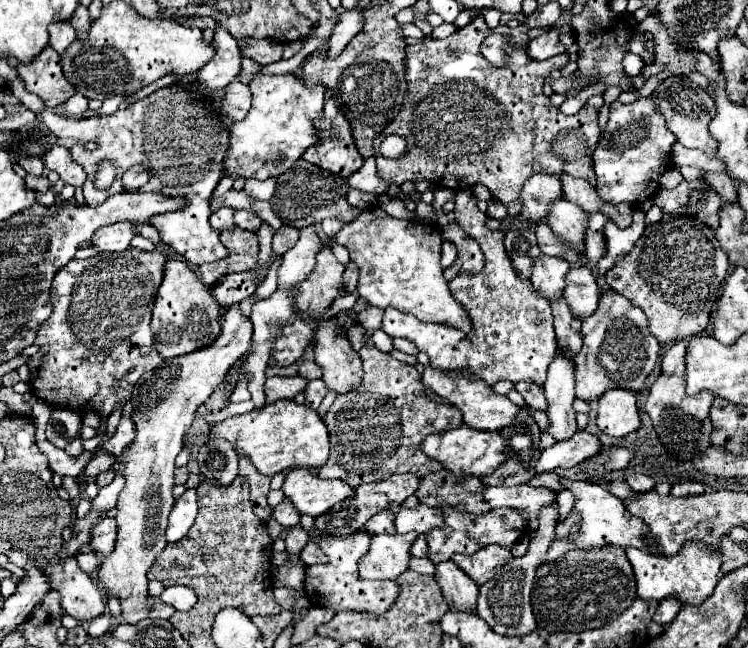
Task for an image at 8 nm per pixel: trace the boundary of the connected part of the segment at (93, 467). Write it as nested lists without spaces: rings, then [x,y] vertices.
[[[100,451],[100,453],[86,465],[86,469],[84,469],[84,473],[82,473],[84,481],[86,481],[86,479],[94,479],[94,477],[100,475],[102,471],[108,471],[108,469],[112,467],[112,463],[114,463],[114,457],[108,455],[108,453],[104,453],[104,451]]]

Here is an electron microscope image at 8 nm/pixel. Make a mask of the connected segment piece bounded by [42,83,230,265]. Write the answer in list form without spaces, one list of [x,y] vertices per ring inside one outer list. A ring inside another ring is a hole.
[[[176,83],[158,89],[148,97],[138,99],[130,107],[110,115],[96,114],[76,121],[60,117],[54,111],[46,109],[42,113],[42,121],[54,135],[76,139],[76,145],[70,149],[70,153],[78,163],[82,163],[84,171],[88,173],[82,189],[84,199],[90,207],[96,207],[110,195],[120,193],[120,177],[126,169],[130,169],[132,165],[144,165],[150,173],[150,181],[140,191],[180,197],[188,203],[178,211],[156,215],[148,221],[158,229],[162,241],[194,265],[218,261],[228,255],[226,247],[218,239],[218,231],[208,223],[208,215],[212,191],[224,175],[224,157],[230,149],[230,127],[224,125],[210,99],[206,99],[192,87]],[[88,141],[94,141],[98,147],[94,151],[86,151],[84,143]],[[104,157],[116,161],[116,181],[110,189],[98,191],[94,189],[94,171],[98,161]]]

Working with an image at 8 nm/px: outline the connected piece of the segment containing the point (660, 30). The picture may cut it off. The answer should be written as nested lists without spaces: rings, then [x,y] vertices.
[[[650,13],[642,23],[640,23],[640,31],[642,33],[652,33],[652,39],[654,39],[654,53],[656,53],[656,63],[660,65],[666,65],[666,69],[662,73],[658,73],[656,77],[650,77],[644,85],[644,89],[640,89],[637,92],[623,91],[618,101],[623,104],[632,103],[641,97],[650,97],[652,91],[656,89],[656,85],[666,79],[668,75],[688,75],[692,71],[698,71],[698,73],[704,73],[708,77],[708,81],[716,81],[718,77],[718,71],[720,71],[720,65],[714,63],[706,53],[700,53],[700,51],[686,51],[686,49],[680,49],[676,47],[672,41],[670,41],[670,35],[668,35],[668,29],[662,27],[660,23],[660,17],[656,13]]]

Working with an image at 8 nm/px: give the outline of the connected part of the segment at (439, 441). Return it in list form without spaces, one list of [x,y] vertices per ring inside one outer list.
[[[462,423],[458,429],[432,433],[422,443],[422,451],[426,451],[428,457],[440,461],[444,465],[444,469],[452,471],[456,477],[462,477],[462,475],[484,477],[484,475],[496,471],[496,467],[502,465],[506,459],[504,447],[506,447],[504,439],[498,431],[480,431],[480,429],[468,427],[466,423]]]

